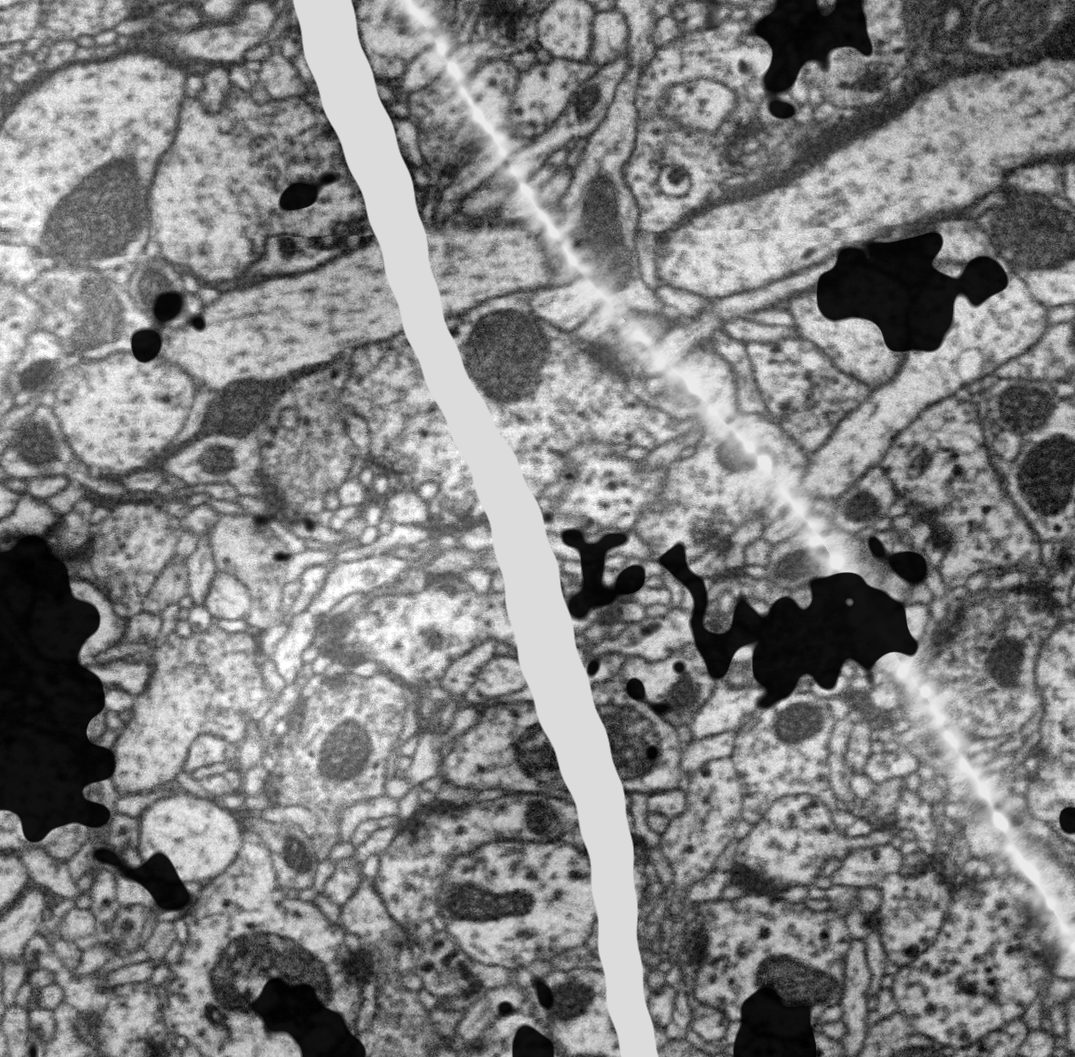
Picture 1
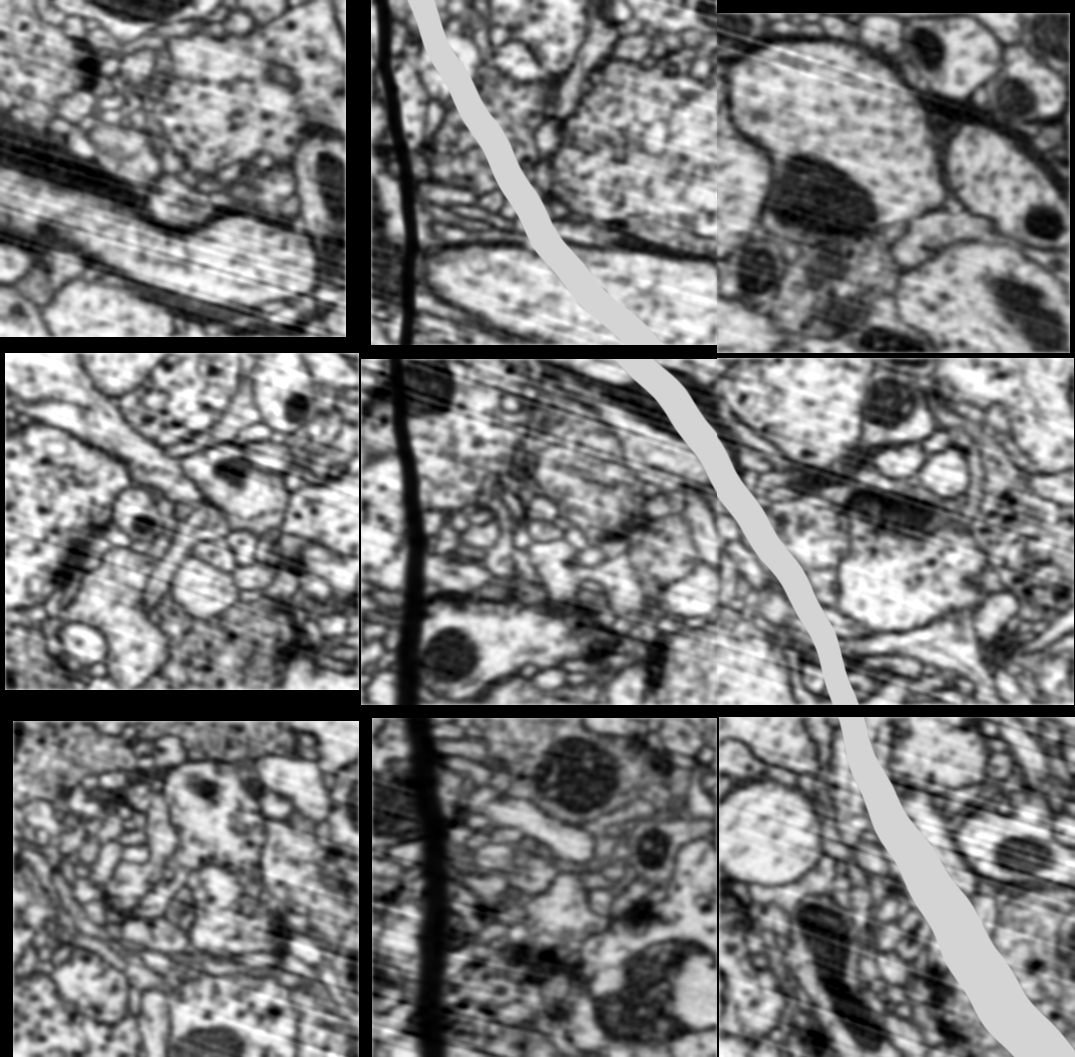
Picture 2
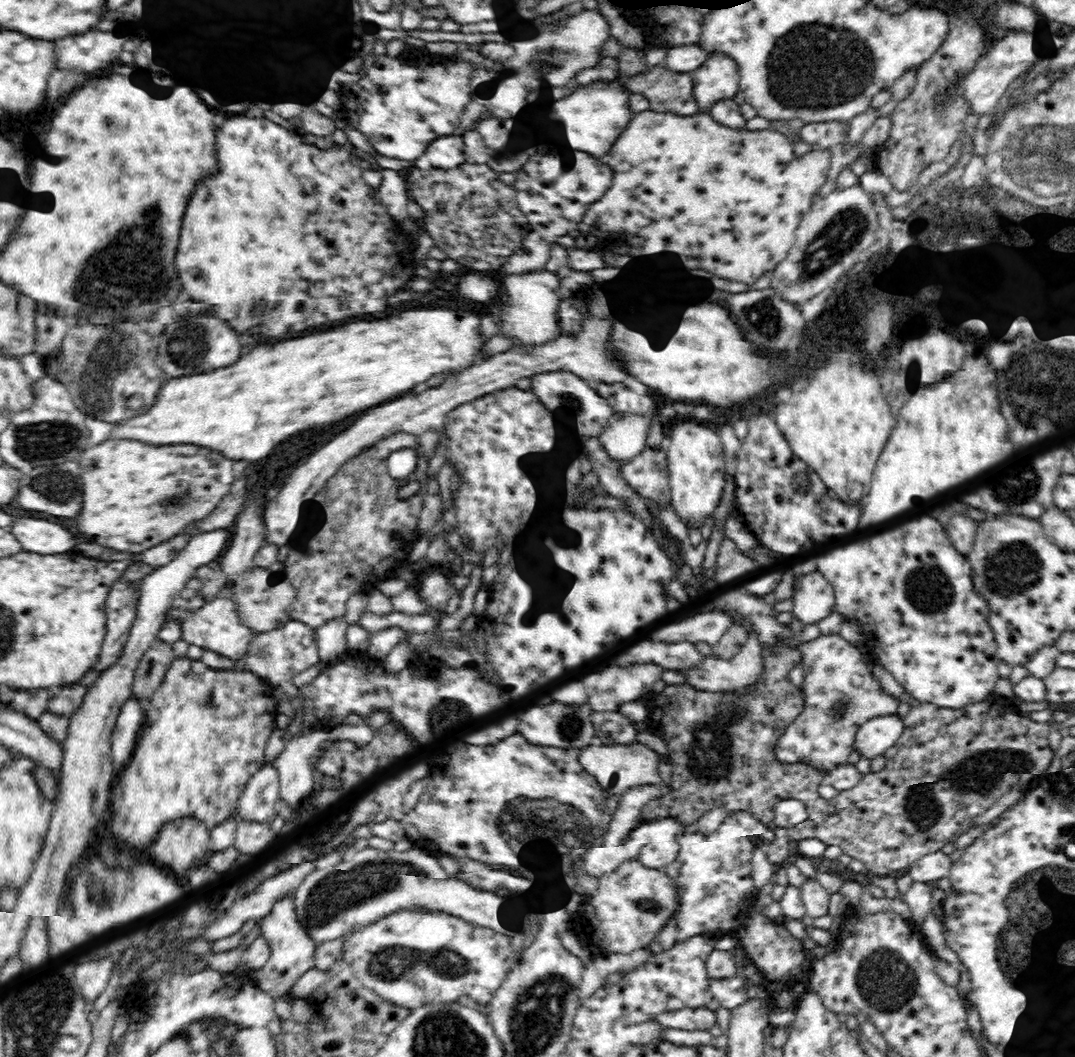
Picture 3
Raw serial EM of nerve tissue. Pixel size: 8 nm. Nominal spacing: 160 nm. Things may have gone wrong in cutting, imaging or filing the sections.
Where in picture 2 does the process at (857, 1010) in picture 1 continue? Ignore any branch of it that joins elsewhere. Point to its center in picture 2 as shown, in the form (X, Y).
(153, 1017)

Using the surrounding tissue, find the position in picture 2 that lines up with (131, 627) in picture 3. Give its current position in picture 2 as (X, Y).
(819, 565)

